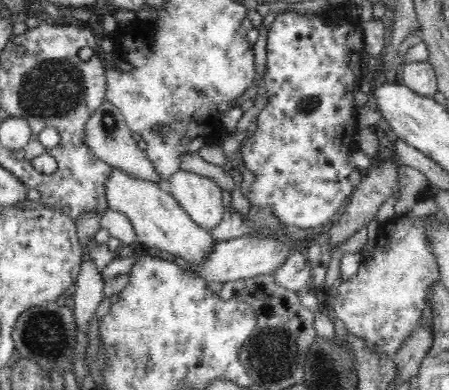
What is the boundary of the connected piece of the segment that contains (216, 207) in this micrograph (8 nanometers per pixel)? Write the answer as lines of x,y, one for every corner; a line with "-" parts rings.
180,169
174,176
170,178
169,192
178,204
190,215
190,218
198,223
200,227
211,232
211,230
220,224
220,221
224,218
226,212
222,206
222,189
218,187
218,184
207,178
202,177
194,172

